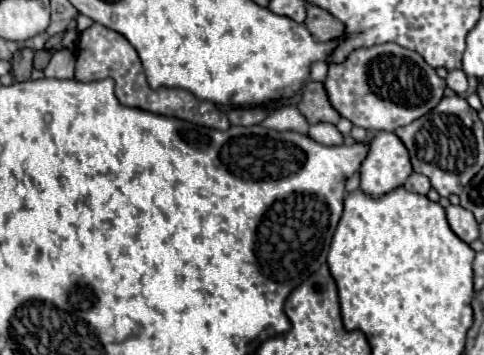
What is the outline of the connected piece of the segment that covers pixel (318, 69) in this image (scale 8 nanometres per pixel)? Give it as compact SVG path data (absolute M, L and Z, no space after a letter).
M313 63L310 67L308 81L323 82L328 70L327 63Z

